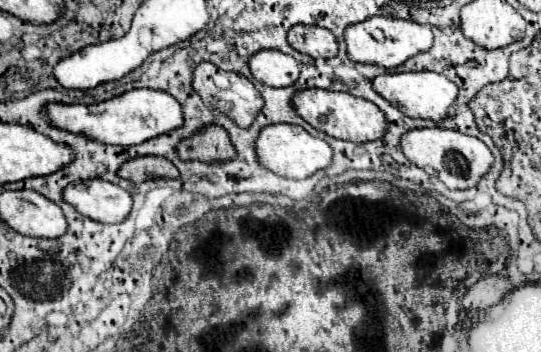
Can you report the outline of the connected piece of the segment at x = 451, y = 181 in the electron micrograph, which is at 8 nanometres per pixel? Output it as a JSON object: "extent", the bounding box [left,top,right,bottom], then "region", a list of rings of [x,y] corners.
{"extent":[401,129,493,189],"region":[[[413,129],[407,131],[401,137],[401,149],[405,153],[405,157],[425,169],[429,175],[439,177],[449,189],[471,189],[479,183],[479,179],[491,169],[493,165],[493,153],[491,149],[469,135],[461,135],[459,131],[451,131],[451,129]]]}

